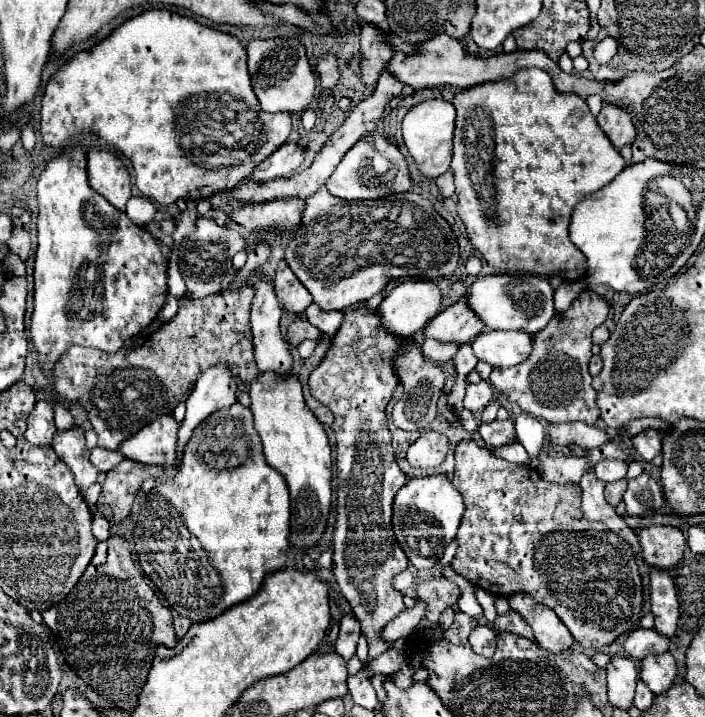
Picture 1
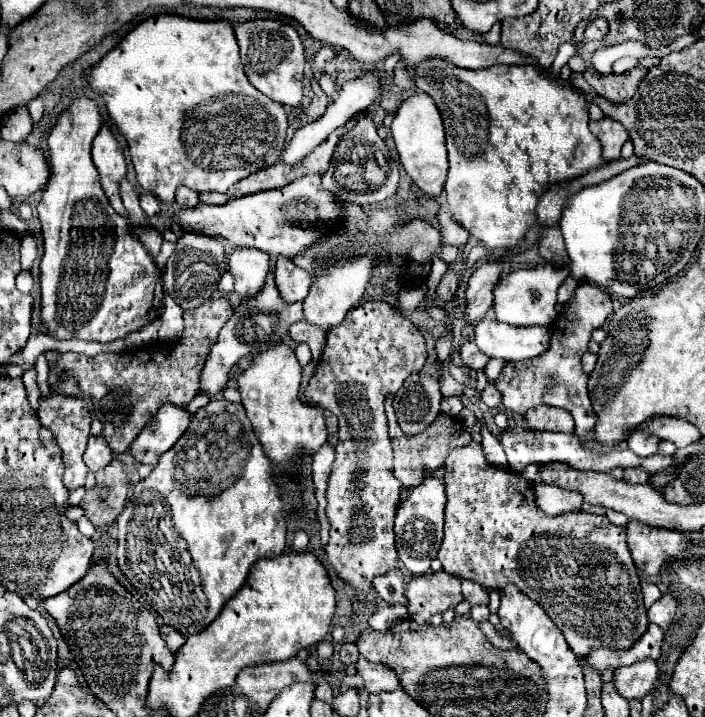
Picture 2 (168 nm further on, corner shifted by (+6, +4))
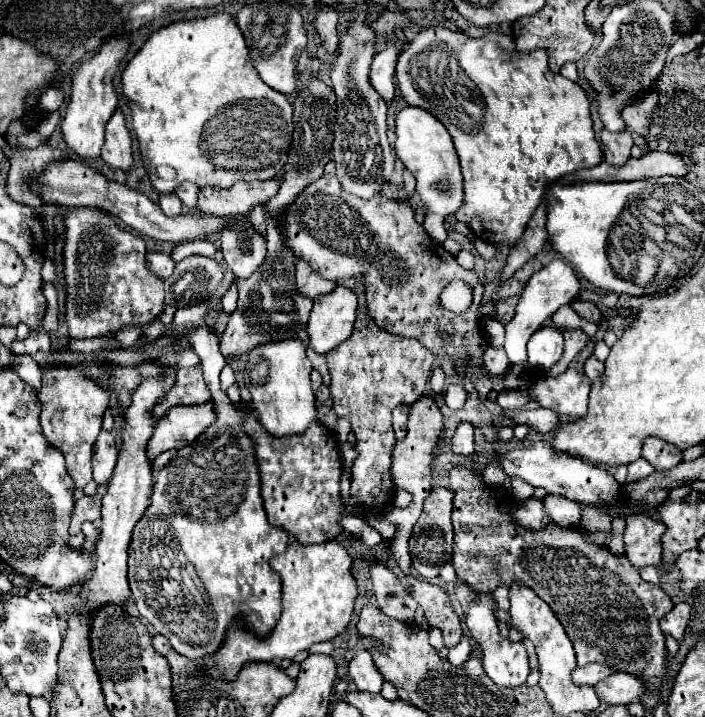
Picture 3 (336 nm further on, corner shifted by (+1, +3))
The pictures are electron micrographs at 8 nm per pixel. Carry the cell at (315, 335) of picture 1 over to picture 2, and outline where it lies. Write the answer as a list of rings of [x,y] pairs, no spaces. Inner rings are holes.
[[[300,321],[300,323],[294,323],[290,327],[290,337],[294,341],[304,341],[310,345],[310,351],[312,351],[312,359],[318,361],[320,355],[322,355],[322,349],[324,349],[324,343],[326,343],[326,333],[322,327],[316,327],[308,321]]]

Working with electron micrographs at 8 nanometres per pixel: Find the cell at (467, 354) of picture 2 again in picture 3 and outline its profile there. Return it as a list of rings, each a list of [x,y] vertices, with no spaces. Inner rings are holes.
[[[489,348],[485,352],[485,370],[491,376],[501,376],[509,368],[509,358],[505,356],[503,348]]]

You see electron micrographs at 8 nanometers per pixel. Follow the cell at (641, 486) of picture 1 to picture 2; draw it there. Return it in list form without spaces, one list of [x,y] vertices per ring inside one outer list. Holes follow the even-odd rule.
[[[636,467],[636,469],[624,469],[624,481],[630,483],[630,485],[648,483],[650,481],[650,475],[644,469],[640,469],[640,467]]]

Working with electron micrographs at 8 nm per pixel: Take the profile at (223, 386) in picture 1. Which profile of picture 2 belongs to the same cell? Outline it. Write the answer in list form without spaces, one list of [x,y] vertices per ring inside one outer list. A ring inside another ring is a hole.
[[[270,275],[268,283],[264,285],[262,295],[258,295],[256,299],[244,299],[236,307],[236,313],[232,315],[232,319],[228,319],[228,323],[222,327],[218,343],[208,353],[208,359],[206,359],[204,369],[200,373],[200,393],[206,393],[210,399],[220,395],[226,389],[230,369],[234,367],[234,363],[238,359],[242,359],[250,353],[250,347],[278,343],[288,333],[288,327],[296,321],[302,321],[302,319],[304,319],[302,303],[294,303],[294,305],[284,303],[280,299],[280,295],[276,291],[276,285],[272,281],[272,275]]]

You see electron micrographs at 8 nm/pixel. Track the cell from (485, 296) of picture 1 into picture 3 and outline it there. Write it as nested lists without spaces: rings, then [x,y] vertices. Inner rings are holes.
[[[553,260],[545,268],[541,268],[539,272],[535,272],[531,276],[531,280],[527,282],[527,286],[521,294],[521,300],[517,304],[517,312],[515,312],[513,320],[509,324],[505,324],[505,344],[503,344],[503,348],[505,348],[511,364],[519,364],[519,362],[527,360],[527,342],[529,342],[531,334],[535,330],[539,330],[541,324],[547,318],[551,318],[551,314],[557,312],[561,306],[577,300],[579,292],[581,292],[579,276],[563,260]]]

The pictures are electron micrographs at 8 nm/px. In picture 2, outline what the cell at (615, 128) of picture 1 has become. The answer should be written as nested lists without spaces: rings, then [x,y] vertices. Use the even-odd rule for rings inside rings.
[[[604,117],[602,121],[590,121],[592,133],[602,143],[602,157],[606,161],[614,161],[620,157],[620,147],[628,141],[628,133],[622,127],[622,123]]]

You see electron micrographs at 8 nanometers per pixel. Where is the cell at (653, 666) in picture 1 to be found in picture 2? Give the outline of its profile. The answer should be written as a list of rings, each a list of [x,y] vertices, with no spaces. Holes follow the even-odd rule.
[[[654,659],[636,661],[628,667],[618,667],[614,677],[620,695],[626,699],[642,699],[654,689],[654,683],[658,679],[658,665]]]

